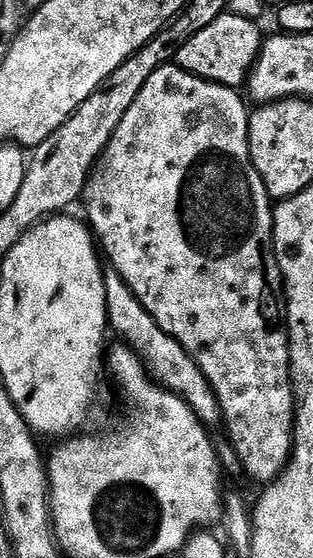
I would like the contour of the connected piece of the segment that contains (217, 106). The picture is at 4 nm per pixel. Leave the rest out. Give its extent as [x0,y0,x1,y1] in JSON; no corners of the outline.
[85,62,295,486]

